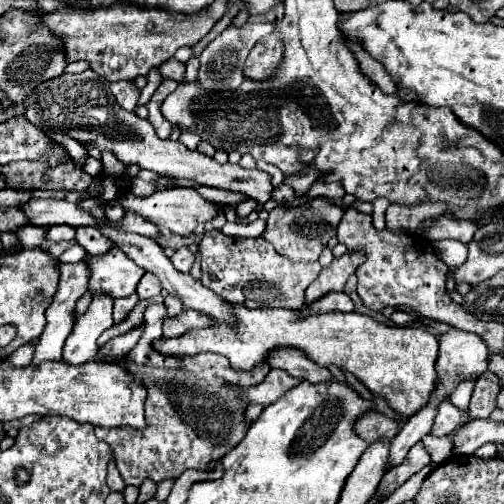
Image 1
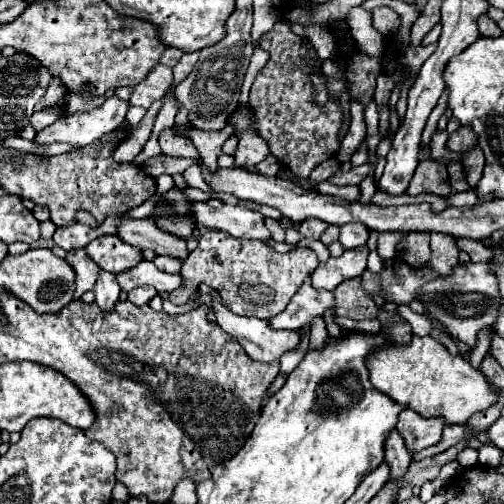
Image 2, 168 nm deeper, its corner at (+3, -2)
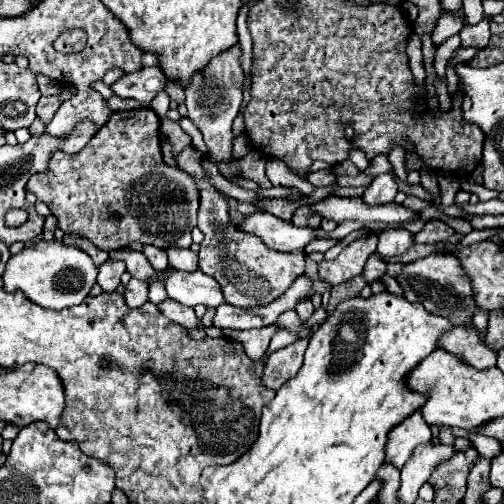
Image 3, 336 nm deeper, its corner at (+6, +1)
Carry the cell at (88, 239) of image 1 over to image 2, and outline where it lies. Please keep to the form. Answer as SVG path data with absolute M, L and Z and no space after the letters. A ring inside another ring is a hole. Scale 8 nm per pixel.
M115 235L97 237L91 245L85 247L85 251L101 269L111 271L111 273L119 273L119 271L131 269L143 259L139 249L123 243Z

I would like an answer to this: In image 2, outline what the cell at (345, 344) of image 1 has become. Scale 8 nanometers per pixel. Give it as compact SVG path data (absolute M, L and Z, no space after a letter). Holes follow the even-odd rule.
M413 335L409 343L387 339L379 349L365 357L369 381L375 389L391 397L395 403L409 405L421 417L443 415L447 423L465 423L473 413L487 409L497 401L497 393L489 387L483 373L473 369L463 355L449 355L433 337Z

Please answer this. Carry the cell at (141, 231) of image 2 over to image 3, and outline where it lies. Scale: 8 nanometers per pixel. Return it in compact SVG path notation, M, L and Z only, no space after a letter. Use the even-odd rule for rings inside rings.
M168 248L166 250L168 260L172 268L184 270L184 272L196 272L198 270L198 254L192 252L190 248Z

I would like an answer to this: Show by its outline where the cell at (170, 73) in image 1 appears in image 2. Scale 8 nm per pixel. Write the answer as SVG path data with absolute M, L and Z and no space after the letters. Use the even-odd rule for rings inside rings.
M157 65L155 69L151 69L151 73L139 83L135 85L135 91L131 95L131 105L139 105L149 109L149 105L157 99L161 99L169 87L173 83L173 71L167 65Z

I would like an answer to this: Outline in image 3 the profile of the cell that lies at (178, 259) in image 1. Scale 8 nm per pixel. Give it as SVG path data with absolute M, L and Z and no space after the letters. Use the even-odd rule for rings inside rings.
M144 246L142 254L150 260L150 264L152 264L156 270L162 272L162 270L168 268L168 256L166 256L164 250L160 250L160 248L156 248L156 246Z

